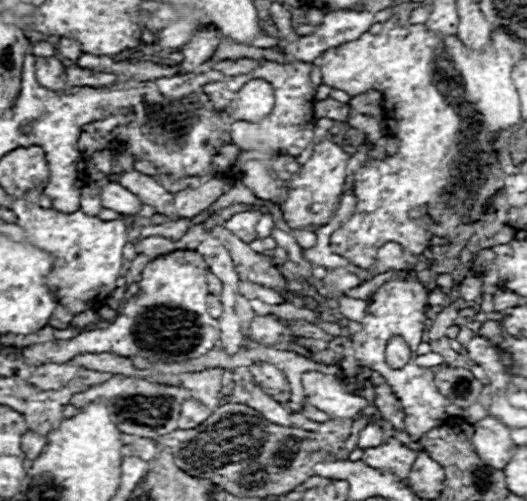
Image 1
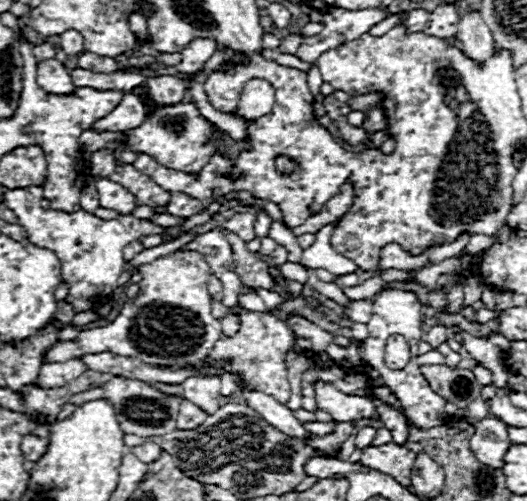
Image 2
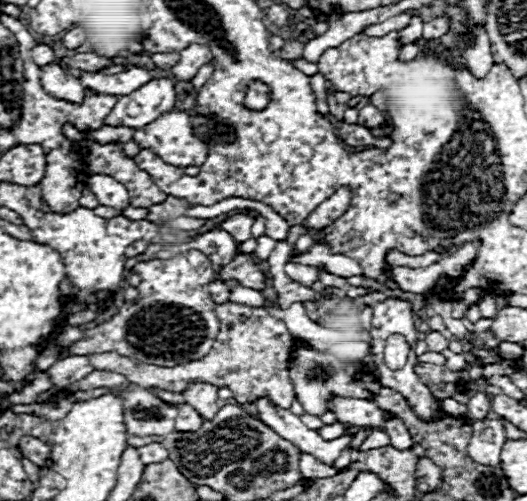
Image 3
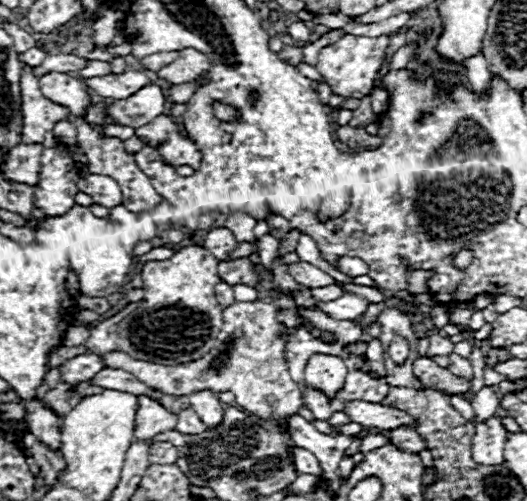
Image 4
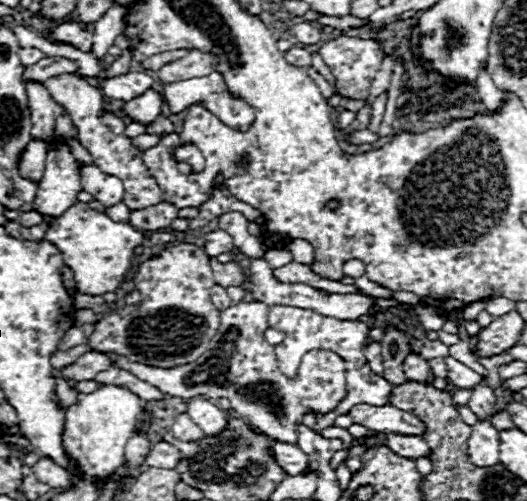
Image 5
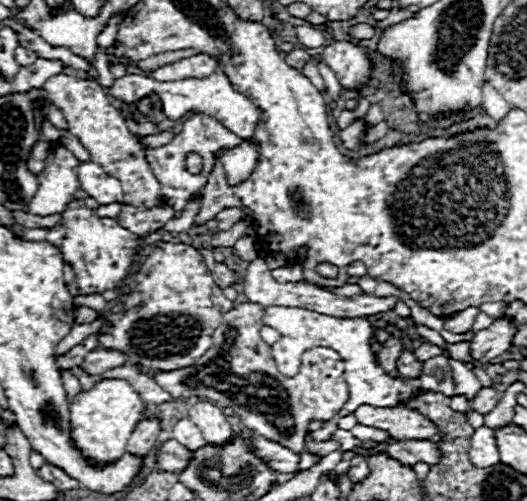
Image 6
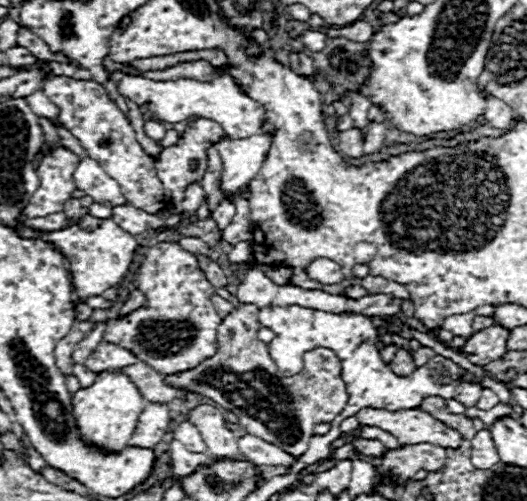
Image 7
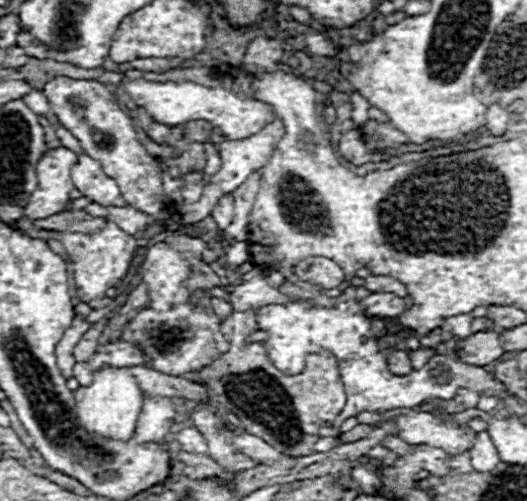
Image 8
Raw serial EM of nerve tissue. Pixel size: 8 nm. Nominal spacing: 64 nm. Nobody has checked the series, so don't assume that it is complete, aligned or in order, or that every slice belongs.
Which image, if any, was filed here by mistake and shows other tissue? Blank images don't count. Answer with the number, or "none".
none

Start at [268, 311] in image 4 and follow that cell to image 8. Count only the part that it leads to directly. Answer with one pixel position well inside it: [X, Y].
[288, 412]

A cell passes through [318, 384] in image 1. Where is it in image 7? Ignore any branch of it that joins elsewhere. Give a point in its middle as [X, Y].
[415, 426]

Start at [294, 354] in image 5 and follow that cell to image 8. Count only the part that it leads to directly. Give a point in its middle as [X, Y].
[294, 330]

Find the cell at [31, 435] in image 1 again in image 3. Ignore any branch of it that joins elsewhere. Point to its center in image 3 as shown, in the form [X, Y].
[38, 452]

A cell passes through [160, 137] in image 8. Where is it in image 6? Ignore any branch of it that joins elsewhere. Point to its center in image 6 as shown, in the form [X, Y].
[146, 129]

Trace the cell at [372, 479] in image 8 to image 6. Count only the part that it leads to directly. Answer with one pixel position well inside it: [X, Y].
[359, 470]

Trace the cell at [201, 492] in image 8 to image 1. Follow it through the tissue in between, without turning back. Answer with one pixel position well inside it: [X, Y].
[258, 458]

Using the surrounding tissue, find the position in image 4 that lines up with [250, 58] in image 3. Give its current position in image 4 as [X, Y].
[246, 59]

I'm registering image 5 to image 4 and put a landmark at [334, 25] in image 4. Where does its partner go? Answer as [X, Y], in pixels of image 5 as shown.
[338, 24]

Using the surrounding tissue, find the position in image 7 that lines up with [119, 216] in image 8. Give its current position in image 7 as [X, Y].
[119, 216]

